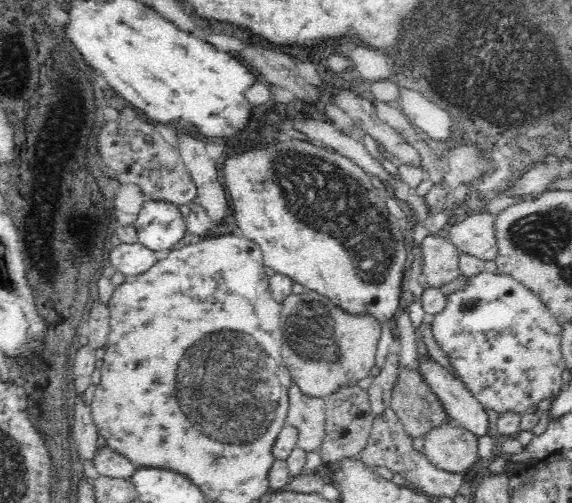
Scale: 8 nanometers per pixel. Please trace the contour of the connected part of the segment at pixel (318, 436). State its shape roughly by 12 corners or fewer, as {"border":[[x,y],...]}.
{"border":[[287,392],[285,423],[297,447],[315,451],[325,435],[326,399]]}

